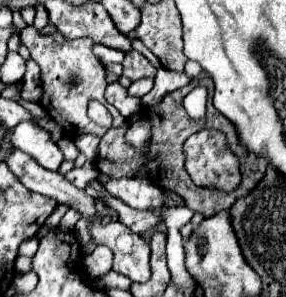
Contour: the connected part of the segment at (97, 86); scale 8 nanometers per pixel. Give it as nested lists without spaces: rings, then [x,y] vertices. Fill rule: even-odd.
[[[24,27],[20,31],[20,41],[22,41],[22,45],[28,47],[32,59],[40,67],[40,79],[42,79],[42,89],[44,89],[42,107],[64,129],[66,135],[78,137],[78,135],[84,135],[84,133],[92,133],[92,135],[102,137],[108,131],[106,127],[100,127],[100,125],[92,123],[90,117],[86,115],[88,103],[94,101],[94,99],[100,101],[102,105],[106,105],[108,111],[112,113],[112,127],[120,127],[122,123],[126,123],[126,119],[112,105],[108,105],[106,99],[104,99],[104,89],[106,89],[108,83],[104,79],[102,63],[92,53],[92,45],[94,45],[92,41],[88,41],[88,39],[70,41],[64,35],[60,35],[58,31],[50,33],[50,35],[38,35],[38,29],[34,29],[34,27]],[[70,75],[78,75],[80,83],[78,85],[68,85]]]

